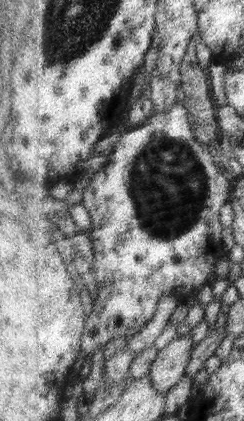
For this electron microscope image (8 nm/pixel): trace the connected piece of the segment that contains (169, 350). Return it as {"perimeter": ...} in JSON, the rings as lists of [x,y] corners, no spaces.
{"perimeter":[[[185,334],[157,351],[156,359],[150,367],[150,377],[160,393],[169,391],[186,375],[195,346],[191,334]]]}

